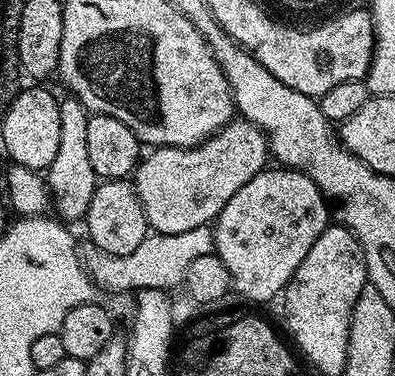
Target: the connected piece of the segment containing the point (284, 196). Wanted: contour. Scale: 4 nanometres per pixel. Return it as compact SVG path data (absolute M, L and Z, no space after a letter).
M266 167L258 175L254 175L250 183L242 183L242 187L238 187L234 195L230 195L230 203L222 207L212 229L216 256L222 259L222 263L226 263L232 276L233 290L237 294L240 292L248 301L279 298L294 271L298 271L298 263L302 263L302 259L306 259L306 254L310 252L310 247L314 247L314 239L318 239L318 235L322 235L322 231L330 224L330 206L314 179L310 179L299 169L272 168Z

